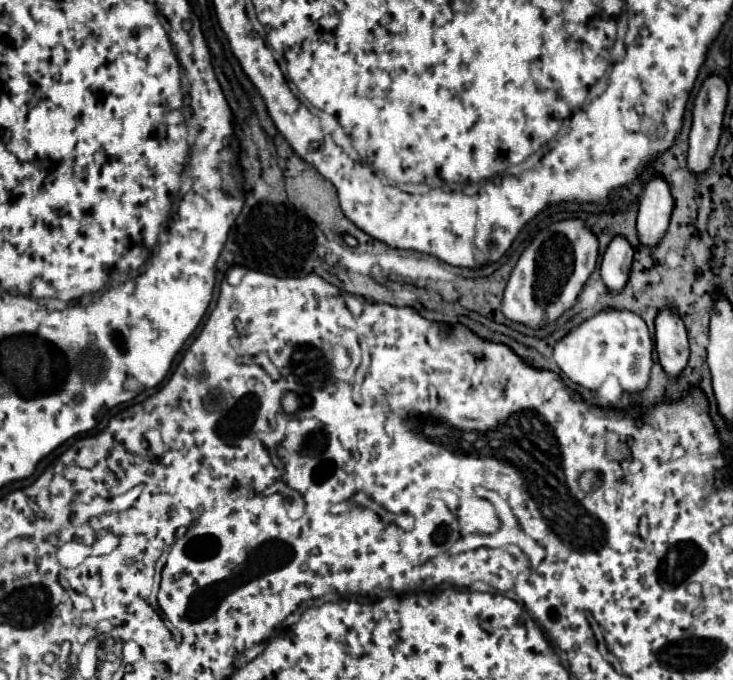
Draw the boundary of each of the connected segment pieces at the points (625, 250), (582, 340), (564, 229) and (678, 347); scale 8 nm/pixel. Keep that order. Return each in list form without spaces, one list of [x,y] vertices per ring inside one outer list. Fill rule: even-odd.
[[[614,237],[608,245],[600,265],[600,277],[608,293],[620,293],[620,289],[628,283],[632,253],[634,251],[624,237]]]
[[[602,311],[570,331],[554,345],[554,361],[576,385],[598,391],[608,375],[618,377],[624,393],[634,395],[648,387],[652,369],[652,339],[646,323],[632,311]]]
[[[580,219],[560,221],[536,235],[536,239],[520,255],[502,299],[502,313],[514,323],[542,329],[570,307],[574,307],[584,283],[596,269],[598,239]]]
[[[662,309],[656,317],[656,351],[662,369],[670,379],[676,379],[688,365],[690,349],[686,327],[672,309]]]

